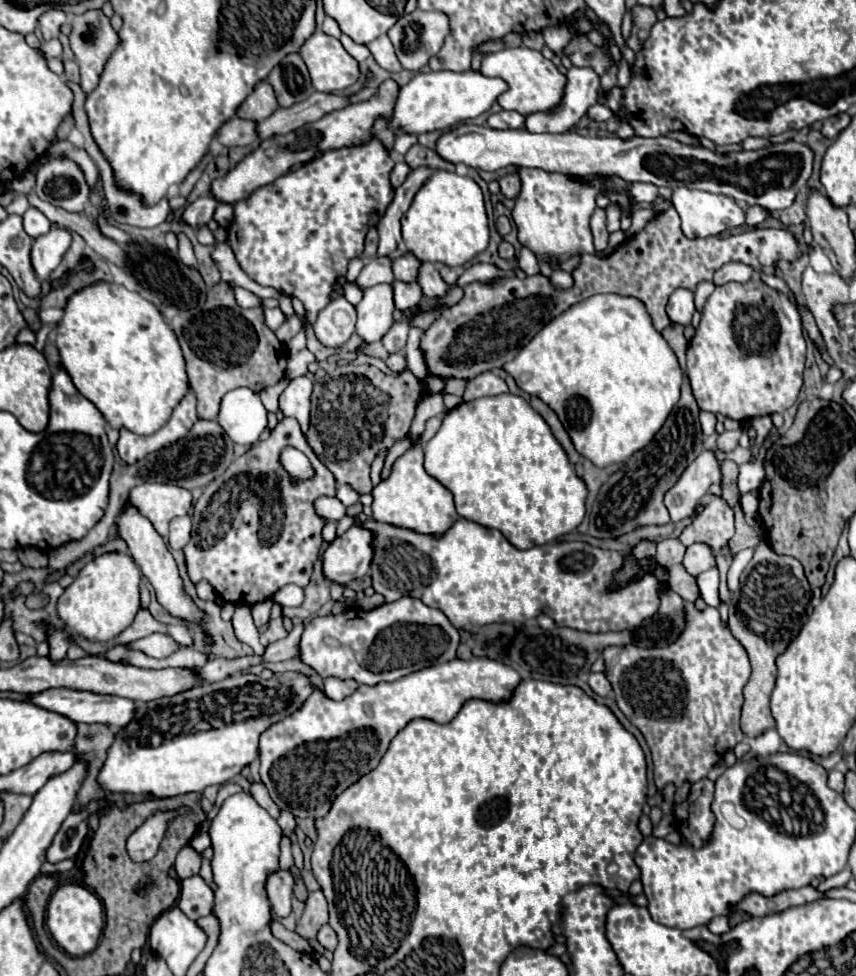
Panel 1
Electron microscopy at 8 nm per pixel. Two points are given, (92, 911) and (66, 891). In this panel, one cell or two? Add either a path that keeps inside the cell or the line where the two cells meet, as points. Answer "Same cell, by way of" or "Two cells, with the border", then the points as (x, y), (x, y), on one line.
Same cell, by way of (85, 910)

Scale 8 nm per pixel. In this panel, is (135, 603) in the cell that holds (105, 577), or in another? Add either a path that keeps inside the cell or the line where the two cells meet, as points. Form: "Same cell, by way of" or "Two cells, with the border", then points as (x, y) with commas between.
Same cell, by way of (119, 593)

